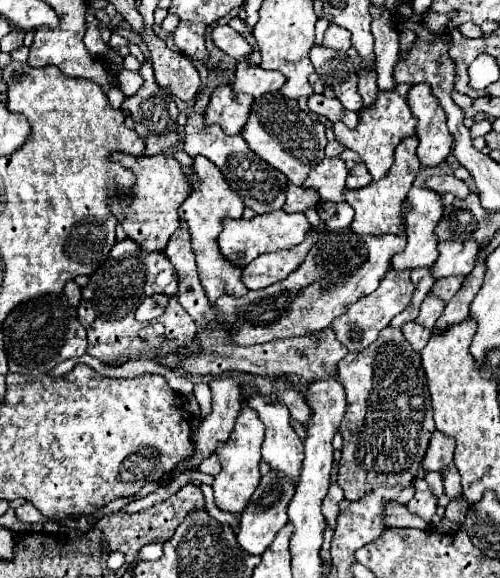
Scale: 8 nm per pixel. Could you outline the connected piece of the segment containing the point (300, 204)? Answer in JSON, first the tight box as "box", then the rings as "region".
{"box":[286,184,320,212],"region":[[[288,184],[286,188],[286,208],[290,212],[308,212],[310,208],[318,206],[320,196],[312,188],[298,188],[294,184]]]}

